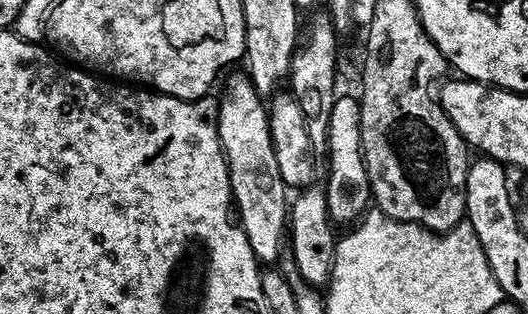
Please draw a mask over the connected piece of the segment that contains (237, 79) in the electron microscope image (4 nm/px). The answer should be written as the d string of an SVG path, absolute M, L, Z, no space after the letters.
M244 72L232 73L228 74L225 94L219 97L217 106L217 134L229 168L229 192L241 230L247 235L253 254L258 262L273 263L282 256L281 248L287 245L287 222L291 208L287 197L285 201L287 186L280 177L276 163L266 102Z

